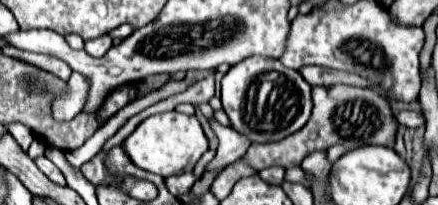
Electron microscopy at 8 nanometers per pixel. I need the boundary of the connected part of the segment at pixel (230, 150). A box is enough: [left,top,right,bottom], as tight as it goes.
[208,118,250,170]

